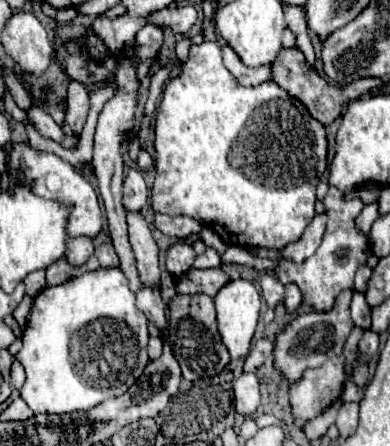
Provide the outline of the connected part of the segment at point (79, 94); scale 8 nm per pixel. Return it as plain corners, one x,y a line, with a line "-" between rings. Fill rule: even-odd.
69,78
69,86
67,86
67,118
65,118
65,126
63,130
67,134
79,134
85,118
89,112
89,94
85,90
85,86
73,78

